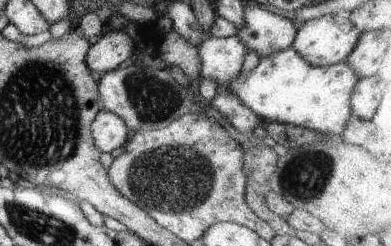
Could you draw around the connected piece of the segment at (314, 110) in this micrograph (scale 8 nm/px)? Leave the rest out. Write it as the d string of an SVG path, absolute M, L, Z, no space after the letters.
M292 47L271 53L267 58L260 58L258 65L246 79L240 73L234 81L224 84L220 88L232 90L256 115L259 115L260 119L264 118L266 124L277 121L316 130L328 137L336 135L341 138L349 122L350 114L352 114L351 95L359 81L359 75L354 69L351 69L346 61L331 66L313 66L304 61Z

